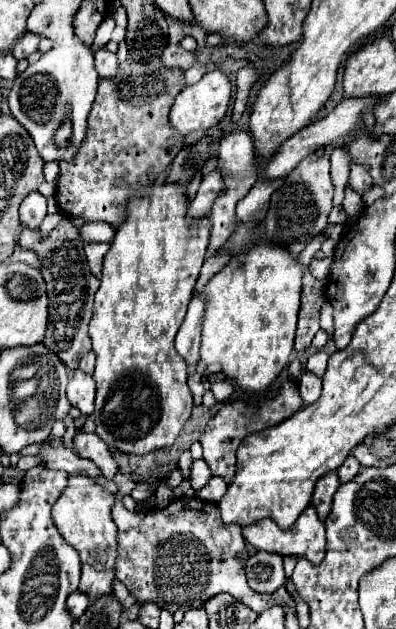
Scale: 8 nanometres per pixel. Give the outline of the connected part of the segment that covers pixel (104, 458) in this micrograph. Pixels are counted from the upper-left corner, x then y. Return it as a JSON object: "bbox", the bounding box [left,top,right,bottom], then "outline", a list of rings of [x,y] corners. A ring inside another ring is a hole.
{"bbox":[73,430,119,480],"outline":[[[77,430],[75,438],[73,438],[73,452],[77,452],[79,456],[85,456],[89,460],[93,460],[101,468],[101,472],[103,472],[103,476],[107,480],[111,480],[117,474],[117,470],[119,470],[117,462],[109,454],[107,444],[95,432]]]}

